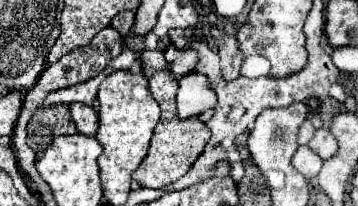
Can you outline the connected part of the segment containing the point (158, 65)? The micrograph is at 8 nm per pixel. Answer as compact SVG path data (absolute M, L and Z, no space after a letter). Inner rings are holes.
M159 48L157 50L145 50L141 54L141 64L143 64L143 74L147 78L157 70L167 70L169 68L169 64L167 64L167 60L163 56L163 50L159 50Z

